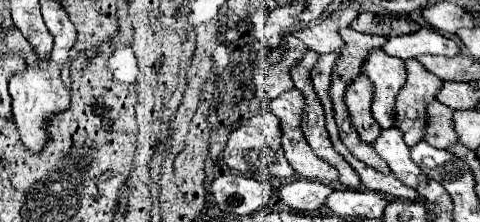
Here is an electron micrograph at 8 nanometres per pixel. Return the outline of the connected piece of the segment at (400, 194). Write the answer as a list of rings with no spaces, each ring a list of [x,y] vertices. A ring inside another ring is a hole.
[[[360,160],[356,164],[352,164],[352,168],[358,172],[358,176],[362,178],[362,184],[368,190],[390,194],[390,196],[396,196],[396,198],[406,198],[406,200],[420,200],[418,192],[414,192],[410,186],[406,186],[398,178],[394,178],[392,172],[390,174],[382,174],[382,172],[362,164]]]

